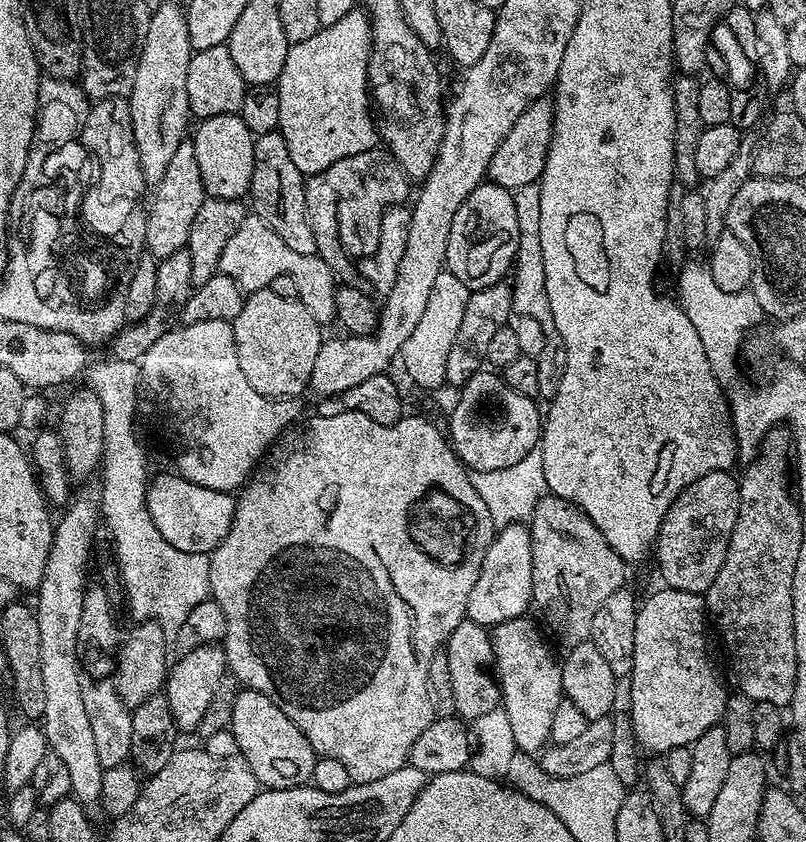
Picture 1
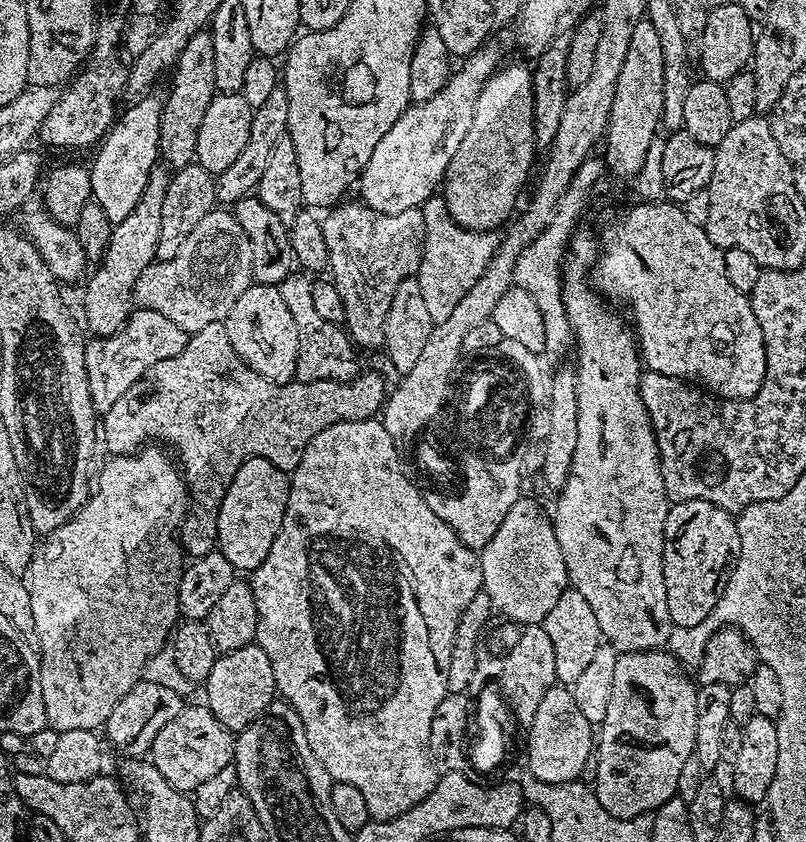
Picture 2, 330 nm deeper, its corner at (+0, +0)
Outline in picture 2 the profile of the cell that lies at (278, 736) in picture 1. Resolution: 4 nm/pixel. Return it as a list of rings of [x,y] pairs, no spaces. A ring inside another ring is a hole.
[[[253,642],[242,646],[242,650],[230,650],[217,655],[207,680],[202,685],[208,709],[233,734],[240,733],[250,726],[277,699],[278,693],[274,682],[274,666],[266,658],[266,650]]]

